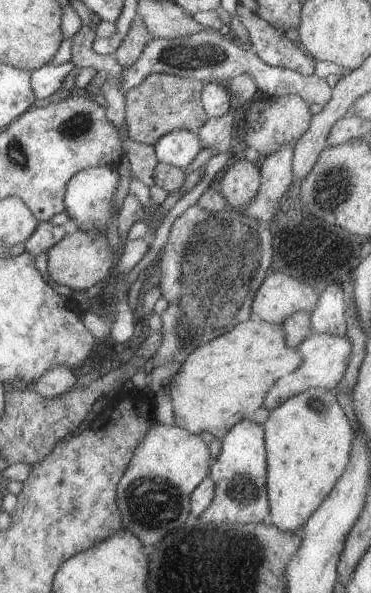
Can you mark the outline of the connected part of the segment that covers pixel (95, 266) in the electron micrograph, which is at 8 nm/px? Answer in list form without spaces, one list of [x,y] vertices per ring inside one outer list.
[[[74,230],[47,251],[50,280],[68,286],[72,291],[104,286],[103,282],[115,266],[115,253],[109,248],[109,239],[97,230]]]

